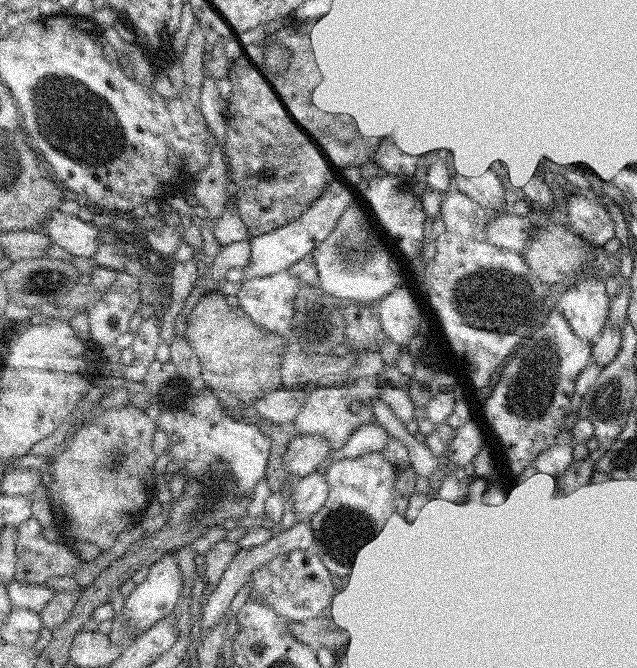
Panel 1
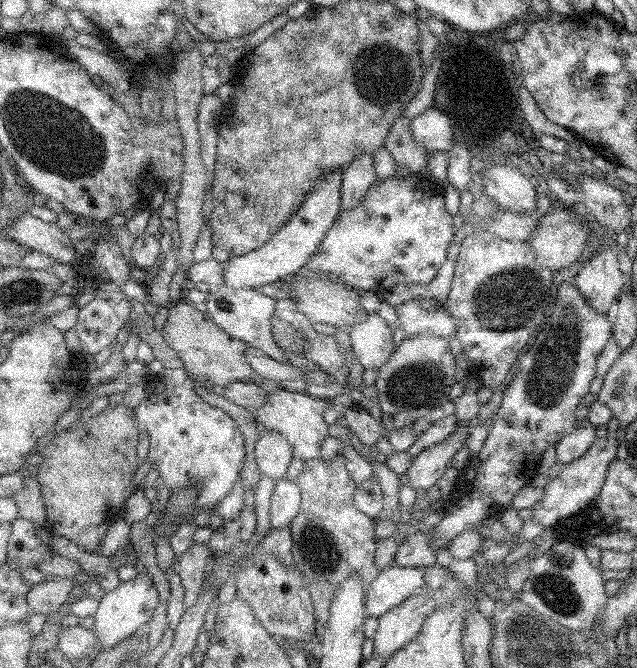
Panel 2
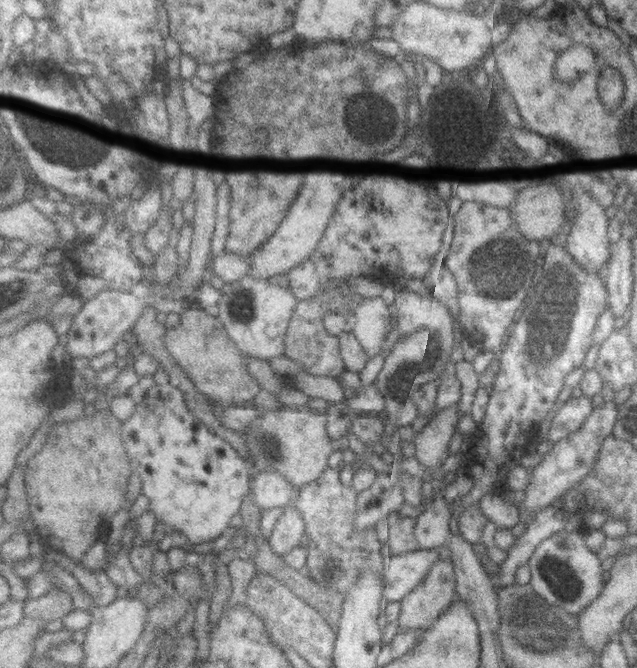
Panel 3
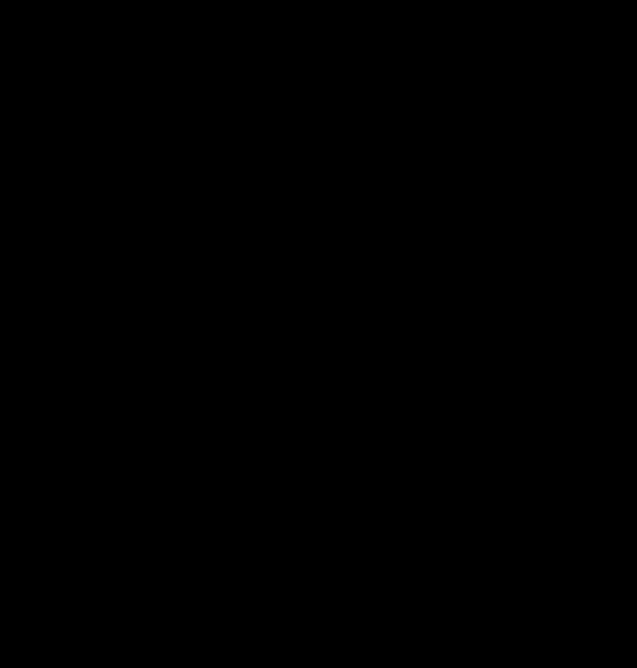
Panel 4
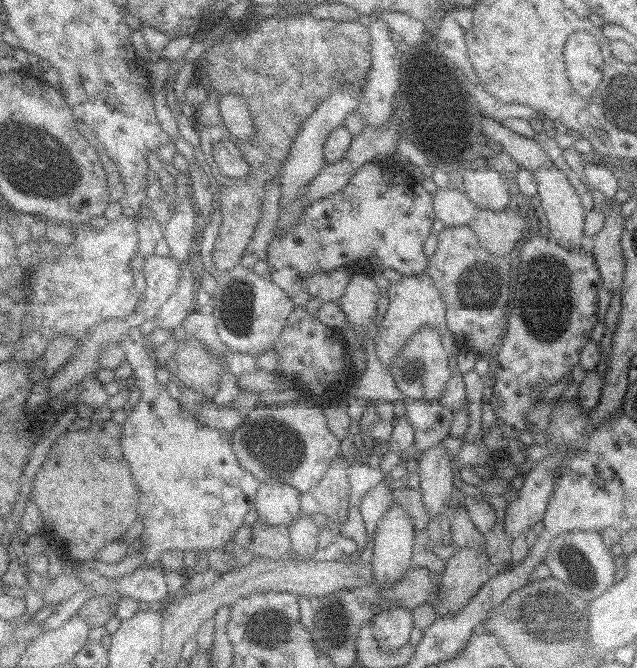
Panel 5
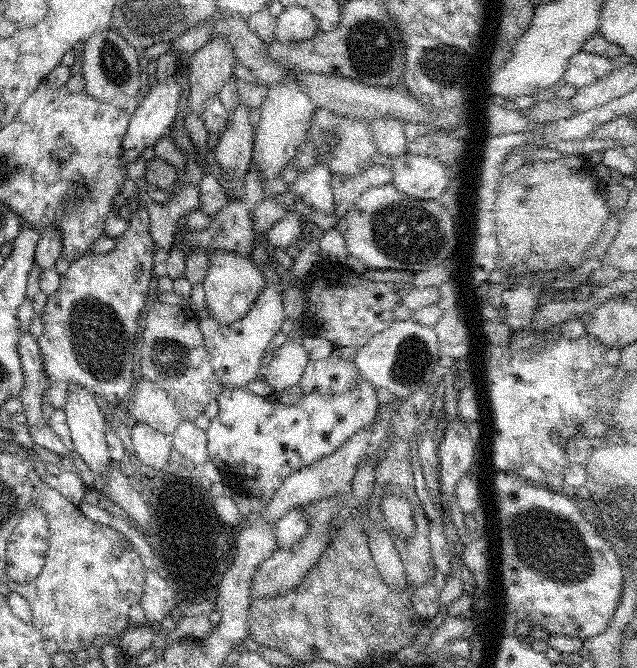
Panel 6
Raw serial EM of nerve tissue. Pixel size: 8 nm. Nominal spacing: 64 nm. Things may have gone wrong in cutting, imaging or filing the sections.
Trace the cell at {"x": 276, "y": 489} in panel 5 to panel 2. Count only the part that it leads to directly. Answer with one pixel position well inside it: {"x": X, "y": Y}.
{"x": 275, "y": 453}

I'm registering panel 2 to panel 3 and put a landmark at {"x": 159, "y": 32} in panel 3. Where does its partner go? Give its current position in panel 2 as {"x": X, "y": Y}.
{"x": 169, "y": 11}

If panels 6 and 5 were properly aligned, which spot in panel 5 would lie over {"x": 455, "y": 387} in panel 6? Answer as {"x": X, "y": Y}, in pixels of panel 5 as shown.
{"x": 190, "y": 283}

